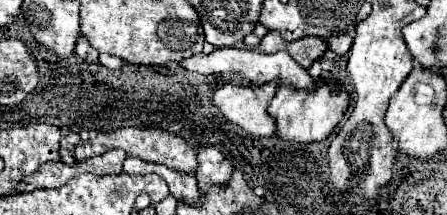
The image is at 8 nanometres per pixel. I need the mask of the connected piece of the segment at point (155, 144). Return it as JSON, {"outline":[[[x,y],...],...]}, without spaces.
{"outline":[[[121,128],[121,130],[113,130],[113,132],[93,132],[91,138],[87,142],[81,142],[73,156],[77,160],[81,158],[93,158],[93,156],[101,156],[113,148],[121,148],[125,150],[127,156],[137,156],[145,162],[157,162],[157,164],[165,164],[169,168],[175,168],[179,172],[185,174],[195,174],[197,170],[197,158],[195,158],[195,150],[191,146],[187,146],[187,142],[175,134],[163,132],[163,130],[139,130],[139,128]]]}

